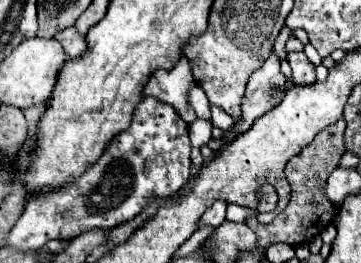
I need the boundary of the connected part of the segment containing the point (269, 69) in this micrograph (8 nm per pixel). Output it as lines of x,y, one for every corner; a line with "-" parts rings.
272,52
264,64
248,80
242,100
242,120
234,124
234,136
248,130
248,126
262,114
266,114
284,96
286,78
280,72
280,58

